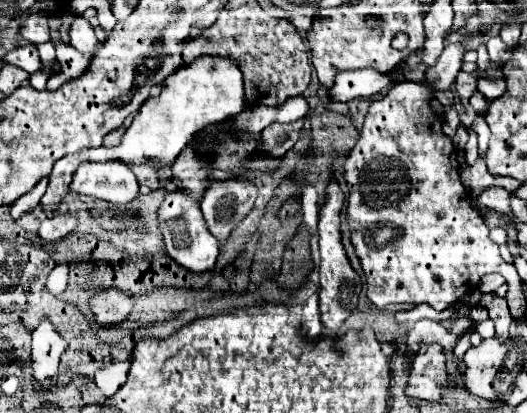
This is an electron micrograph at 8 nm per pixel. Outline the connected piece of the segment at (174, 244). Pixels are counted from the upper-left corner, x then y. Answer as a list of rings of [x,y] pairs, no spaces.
[[[185,147],[181,157],[177,157],[177,161],[173,163],[171,171],[175,177],[181,179],[183,191],[169,193],[159,207],[159,227],[163,231],[167,251],[187,271],[193,271],[193,273],[211,271],[217,263],[219,247],[217,247],[217,241],[213,241],[213,237],[205,225],[205,219],[201,215],[201,209],[199,209],[199,201],[209,183],[207,173],[211,169],[209,169],[209,165],[205,165],[205,161],[201,161],[201,157],[197,157],[197,153],[193,153],[193,149]]]

